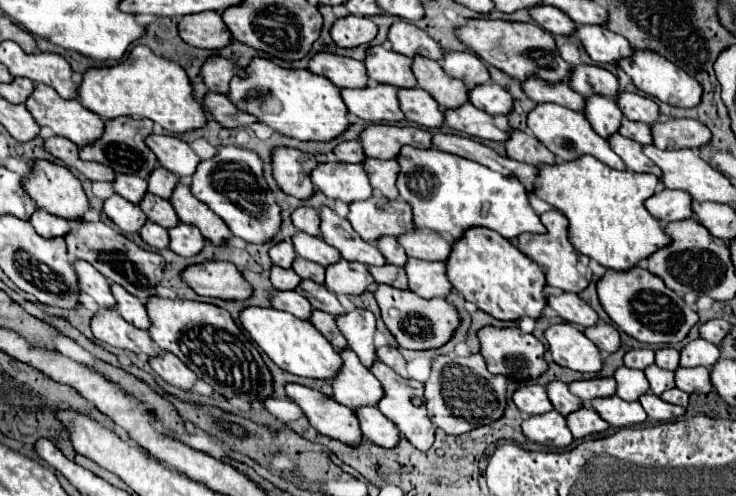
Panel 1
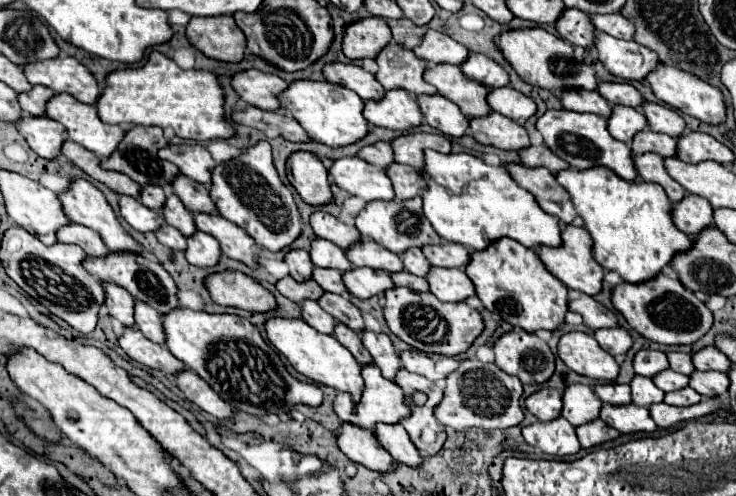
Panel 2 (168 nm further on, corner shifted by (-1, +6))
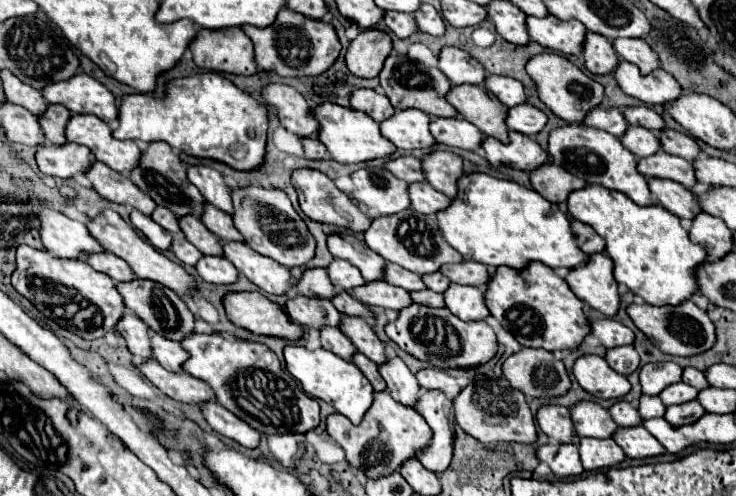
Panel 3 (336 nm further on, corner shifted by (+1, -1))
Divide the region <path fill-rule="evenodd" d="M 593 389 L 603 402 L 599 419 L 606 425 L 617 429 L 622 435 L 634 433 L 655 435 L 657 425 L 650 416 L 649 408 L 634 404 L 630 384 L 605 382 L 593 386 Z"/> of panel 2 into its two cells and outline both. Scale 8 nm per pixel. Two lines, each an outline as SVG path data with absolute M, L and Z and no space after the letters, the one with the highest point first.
M605 382L593 386L593 389L603 403L614 406L633 403L630 384L619 385L616 382Z
M603 403L599 419L606 425L617 429L622 435L634 433L647 433L655 435L657 425L650 416L649 408L639 407L633 403L629 405L614 406Z

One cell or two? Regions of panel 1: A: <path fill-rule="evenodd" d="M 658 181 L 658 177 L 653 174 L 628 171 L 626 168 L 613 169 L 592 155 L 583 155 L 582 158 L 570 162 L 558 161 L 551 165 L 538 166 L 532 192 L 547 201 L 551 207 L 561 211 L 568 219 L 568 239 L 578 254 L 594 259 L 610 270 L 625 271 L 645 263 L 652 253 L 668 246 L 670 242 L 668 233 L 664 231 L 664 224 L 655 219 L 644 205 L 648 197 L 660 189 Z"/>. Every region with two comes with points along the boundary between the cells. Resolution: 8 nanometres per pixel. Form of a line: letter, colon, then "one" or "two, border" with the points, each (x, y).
A: one

